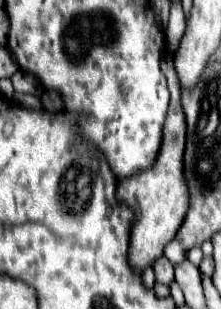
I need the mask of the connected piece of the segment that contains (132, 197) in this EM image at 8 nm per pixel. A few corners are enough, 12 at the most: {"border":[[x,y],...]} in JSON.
{"border":[[172,57],[170,107],[150,171],[118,183],[136,211],[130,263],[150,267],[190,205],[182,163],[186,117]]}

